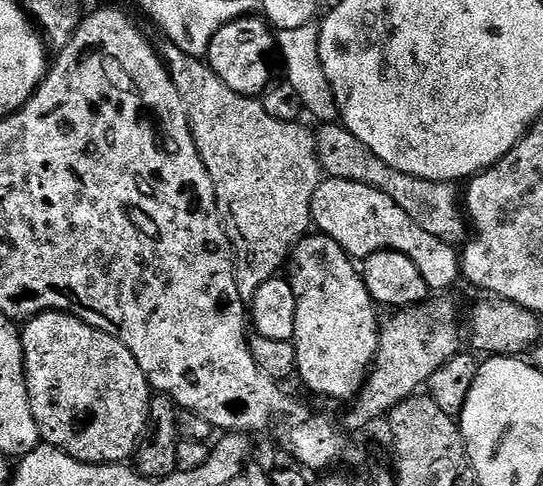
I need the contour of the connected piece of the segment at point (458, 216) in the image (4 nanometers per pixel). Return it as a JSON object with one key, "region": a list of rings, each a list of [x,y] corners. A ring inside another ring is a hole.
{"region":[[[372,153],[366,155],[366,171],[354,171],[354,181],[372,189],[380,189],[380,193],[388,193],[388,197],[392,197],[392,201],[396,201],[396,205],[400,205],[400,209],[404,209],[404,213],[408,213],[408,217],[412,217],[412,221],[424,229],[424,233],[432,233],[432,237],[440,237],[445,243],[457,244],[467,234],[468,223],[460,202],[460,191],[454,188],[457,186],[453,182],[437,183],[431,179],[405,175]]]}

